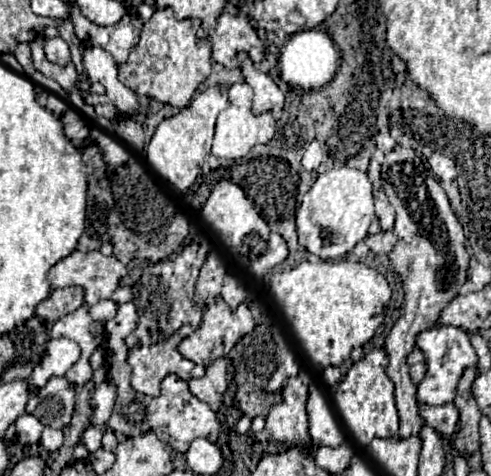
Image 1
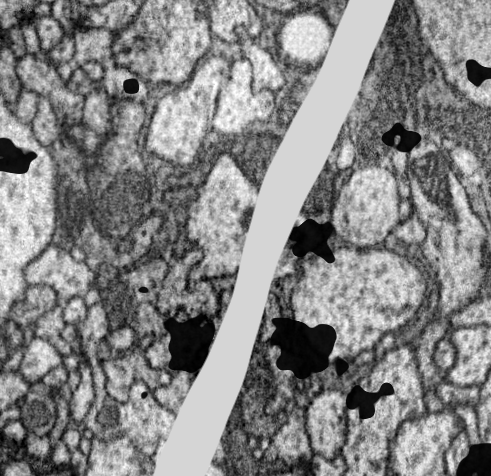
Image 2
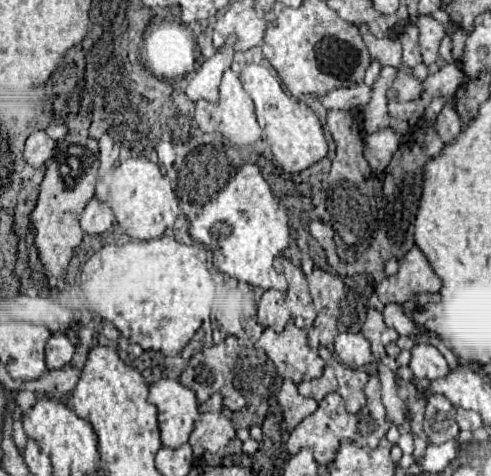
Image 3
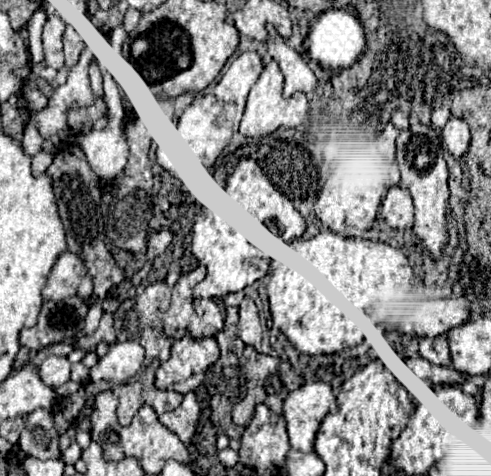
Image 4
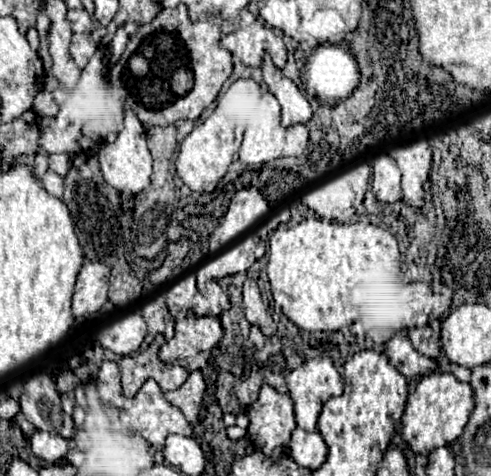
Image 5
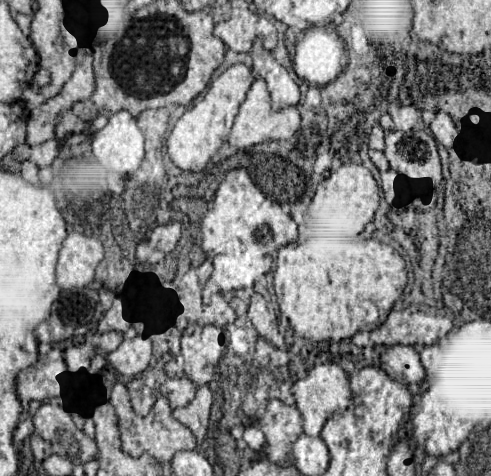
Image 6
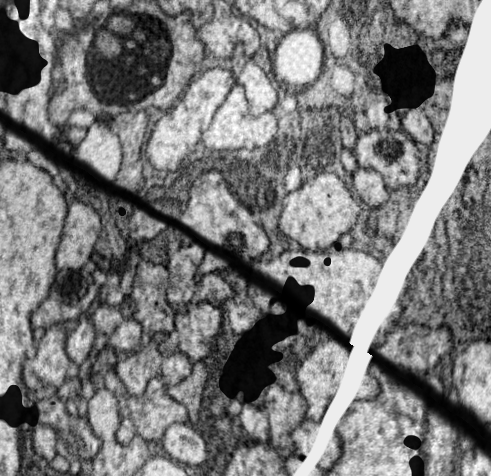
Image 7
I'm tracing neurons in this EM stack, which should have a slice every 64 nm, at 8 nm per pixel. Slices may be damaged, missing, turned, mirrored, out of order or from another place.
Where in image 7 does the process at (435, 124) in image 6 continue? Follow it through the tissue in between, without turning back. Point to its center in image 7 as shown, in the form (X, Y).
(416, 122)

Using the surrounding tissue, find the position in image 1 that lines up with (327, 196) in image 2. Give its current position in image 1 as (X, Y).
(289, 204)

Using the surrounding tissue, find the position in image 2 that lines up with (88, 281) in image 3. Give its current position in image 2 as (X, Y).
(419, 289)

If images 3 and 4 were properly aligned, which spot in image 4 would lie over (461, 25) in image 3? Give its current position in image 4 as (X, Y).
(25, 28)

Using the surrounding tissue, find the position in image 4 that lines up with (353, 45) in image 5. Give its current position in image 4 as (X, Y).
(358, 12)

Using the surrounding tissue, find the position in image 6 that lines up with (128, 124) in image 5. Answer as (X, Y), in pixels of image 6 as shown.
(119, 108)

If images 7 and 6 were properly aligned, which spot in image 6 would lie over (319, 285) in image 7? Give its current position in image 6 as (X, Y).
(340, 272)

